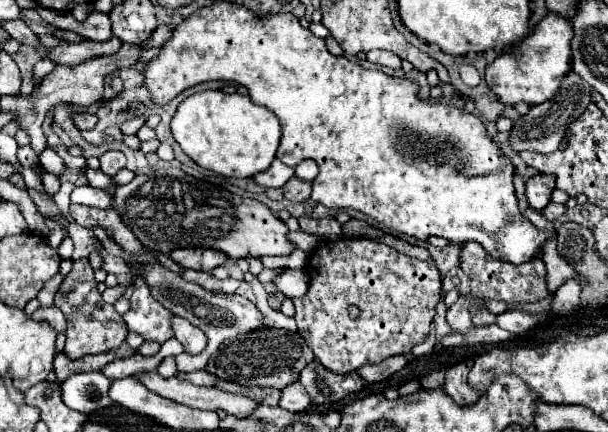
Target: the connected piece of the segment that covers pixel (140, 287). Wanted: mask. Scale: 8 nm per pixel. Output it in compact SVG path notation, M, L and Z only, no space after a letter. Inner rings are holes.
M136 277L132 285L132 309L124 315L128 329L140 333L146 341L164 343L174 337L174 331L170 329L172 319L174 313L150 295L150 287L142 277Z

